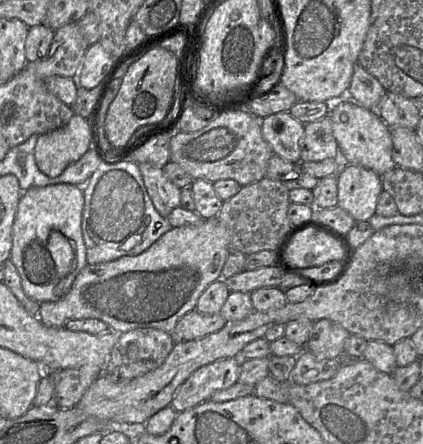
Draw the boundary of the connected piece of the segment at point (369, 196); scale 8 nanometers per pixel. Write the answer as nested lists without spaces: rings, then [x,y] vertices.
[[[347,164],[338,170],[337,205],[355,221],[368,221],[375,214],[382,192],[380,175],[357,164]]]

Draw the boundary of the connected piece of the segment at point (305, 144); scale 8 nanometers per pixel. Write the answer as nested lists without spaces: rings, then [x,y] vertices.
[[[330,113],[319,120],[304,123],[304,135],[300,140],[300,161],[318,162],[335,159],[338,144],[332,134]]]

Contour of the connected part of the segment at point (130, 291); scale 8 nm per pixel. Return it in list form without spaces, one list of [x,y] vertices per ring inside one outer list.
[[[217,217],[204,219],[199,224],[172,227],[138,255],[123,256],[96,265],[87,264],[77,275],[71,289],[64,297],[57,301],[40,303],[38,318],[49,327],[61,327],[67,321],[74,319],[97,318],[116,333],[138,328],[155,328],[170,333],[181,317],[195,310],[203,291],[212,282],[221,278],[229,247],[228,231]]]

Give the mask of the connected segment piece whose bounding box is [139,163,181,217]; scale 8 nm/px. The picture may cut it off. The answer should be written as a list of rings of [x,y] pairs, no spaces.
[[[140,163],[139,170],[154,207],[159,214],[167,217],[174,208],[181,205],[181,189],[164,175],[161,168],[154,167],[149,163]]]

